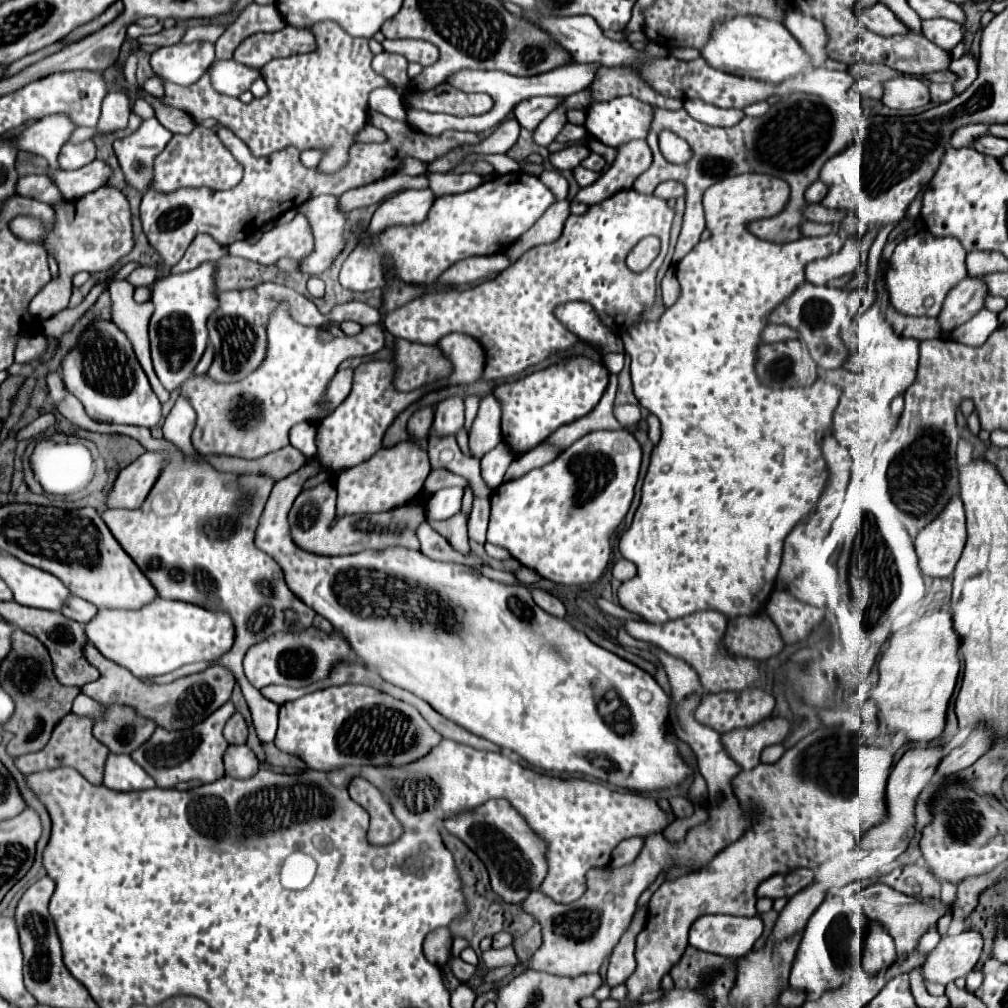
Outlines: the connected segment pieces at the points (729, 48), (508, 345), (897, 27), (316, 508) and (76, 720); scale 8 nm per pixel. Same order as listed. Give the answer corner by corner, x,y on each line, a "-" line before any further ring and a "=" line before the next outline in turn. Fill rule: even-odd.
735,15
719,19
705,45
701,57
715,69
733,73
739,77
753,77
759,81
785,81
791,75
809,71
809,57
793,35
779,21
771,21
755,15
=
633,189
619,191
601,203
589,205
583,215
569,215
557,241
529,249
495,279
467,291
429,293
389,313
385,317
387,331
397,339
421,345
435,345
449,333
467,333
485,349
485,379
517,375
547,359
549,353
579,343
553,315
553,309
561,303
585,301
595,307
605,325
621,333
623,327
641,321
655,301
655,275
667,255
673,215
665,199
641,195
-
647,235
661,239
661,253
647,271
631,273
625,257
=
875,3
867,9
857,9
857,19
871,29
877,35
897,35
897,33
909,33
905,29
905,25
901,25
901,21
897,21
897,17
893,15
893,11
889,11
885,5
=
431,469
421,495
411,499
407,505
387,513
357,513
345,517
337,517
335,511
337,501
335,485
331,481
323,481
299,493
297,503
293,503
288,515
292,539
301,549
313,551
317,555
351,555
365,549
385,549
391,545
419,549
415,529
425,521
425,493
431,495
431,491
447,487
447,479
457,479
457,475
447,469
=
69,713
65,715
59,725
53,729
53,735
49,739
49,743
37,751
37,753
29,753
29,755
21,755
15,757
15,767
21,773
35,773
35,771
45,771
45,769
57,769
57,767
73,767
77,769
89,783
93,785
101,785
101,775
103,775
103,761
97,761
97,739
91,735
93,729
93,719
87,715
75,715

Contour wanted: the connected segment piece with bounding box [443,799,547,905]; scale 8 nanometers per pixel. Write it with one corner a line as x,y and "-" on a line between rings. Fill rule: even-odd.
489,799
485,805
463,811
443,821
443,827
457,835
481,861
491,877
493,891
507,903
523,903
531,891
537,891
547,875
547,845
527,825
507,799

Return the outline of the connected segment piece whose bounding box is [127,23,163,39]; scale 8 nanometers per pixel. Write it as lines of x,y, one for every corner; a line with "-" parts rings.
157,23
155,27
141,27
141,25
131,25
129,29
127,29
127,37
129,39
137,39
139,35
153,35
153,33
159,33
163,29
163,25
161,23

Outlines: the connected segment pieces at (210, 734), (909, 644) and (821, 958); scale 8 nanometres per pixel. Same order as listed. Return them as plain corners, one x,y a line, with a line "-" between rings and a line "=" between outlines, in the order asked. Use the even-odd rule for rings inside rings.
229,701
223,707
219,707
209,719
205,719
203,723
191,729
183,729
181,733
167,733
165,729
157,727
155,733
149,737
149,741
145,741
139,749
135,749
131,757
155,779
157,787
161,789
169,789
181,781
191,781
191,779
213,783
225,775
223,753
229,743
223,737
223,727
233,713
235,713
235,707
=
947,609
927,613
913,629
901,629
891,635
889,647
877,665
879,681
869,693
869,699
877,707
877,721
885,723
883,735
903,733
905,741
915,745
931,745
941,737
961,667
957,651
959,637
953,631
=
827,897
813,913
809,929
801,937
799,949
791,965
789,985
795,989
803,989
809,995
809,999
815,999
825,989
841,987
841,983
845,983
851,973
851,963
849,963
851,937
853,937
853,927
847,915
843,913
843,903
839,901
839,897

